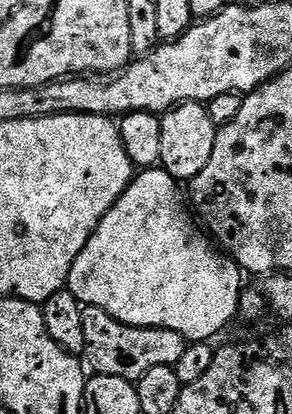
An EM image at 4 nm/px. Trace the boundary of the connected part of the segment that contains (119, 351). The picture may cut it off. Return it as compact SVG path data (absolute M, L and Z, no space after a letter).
M83 306L86 357L91 357L92 371L105 376L121 376L127 382L138 382L152 368L174 366L185 356L188 341L177 332L150 326L126 326L96 306Z

